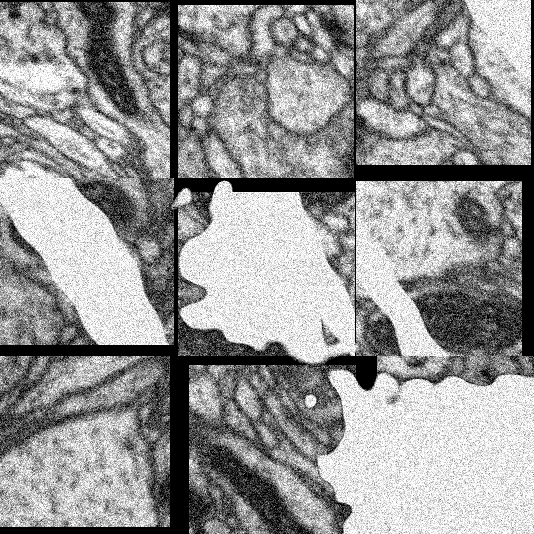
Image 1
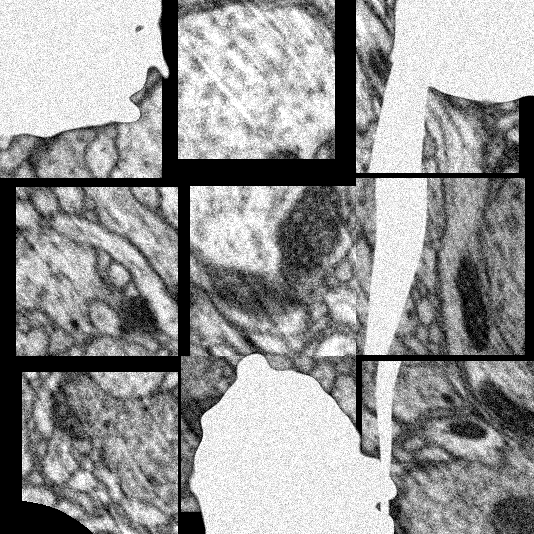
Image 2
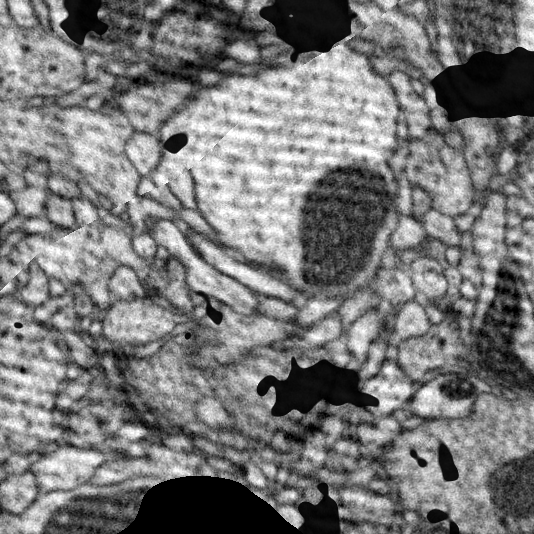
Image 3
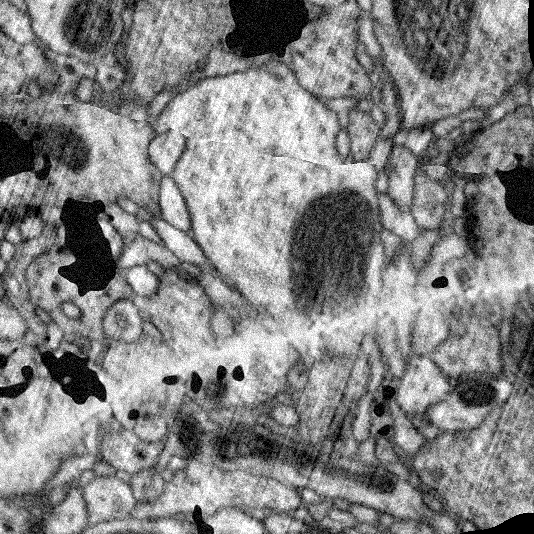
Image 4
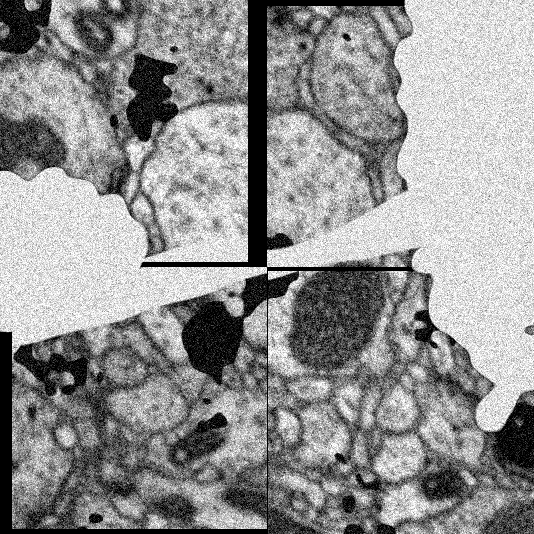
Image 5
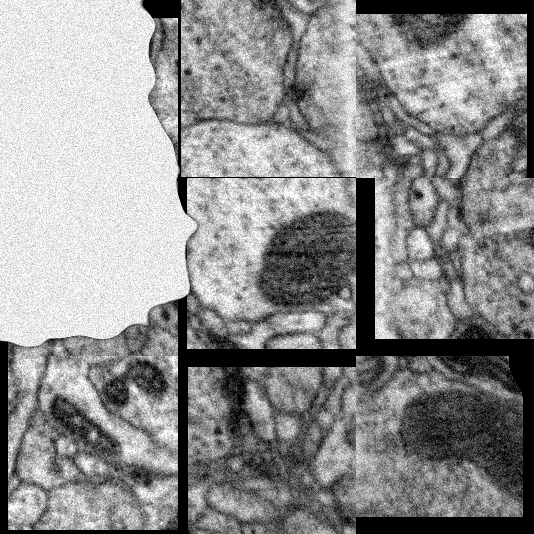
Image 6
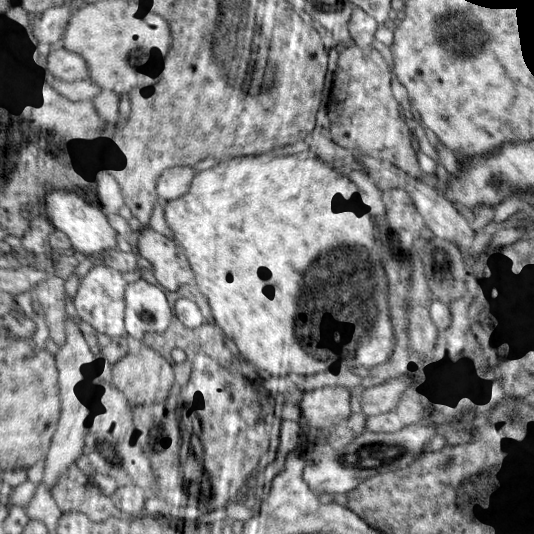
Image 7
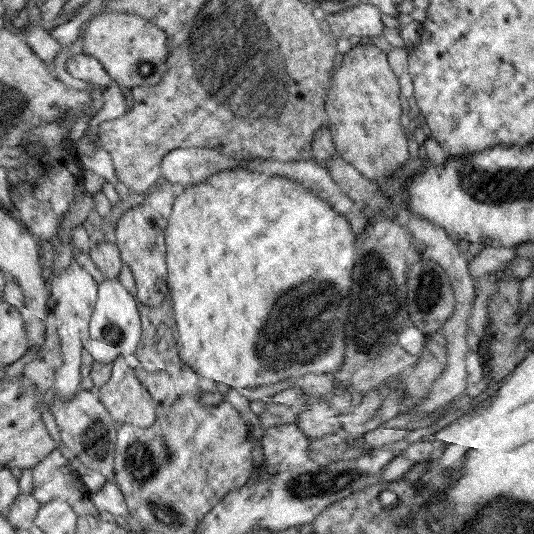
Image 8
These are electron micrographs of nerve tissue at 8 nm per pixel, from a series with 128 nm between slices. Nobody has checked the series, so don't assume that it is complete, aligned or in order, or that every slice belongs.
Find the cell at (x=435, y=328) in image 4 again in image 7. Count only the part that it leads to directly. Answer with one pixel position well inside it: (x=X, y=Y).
(x=379, y=398)

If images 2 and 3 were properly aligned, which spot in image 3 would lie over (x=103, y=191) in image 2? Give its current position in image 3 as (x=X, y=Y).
(x=113, y=192)

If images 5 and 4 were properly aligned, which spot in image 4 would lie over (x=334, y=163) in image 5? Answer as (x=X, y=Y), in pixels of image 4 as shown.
(x=304, y=135)

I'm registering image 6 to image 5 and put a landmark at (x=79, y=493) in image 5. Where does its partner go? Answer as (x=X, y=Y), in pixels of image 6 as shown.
(x=26, y=422)

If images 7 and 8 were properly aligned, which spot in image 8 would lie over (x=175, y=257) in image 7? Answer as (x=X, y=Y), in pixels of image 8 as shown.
(x=157, y=251)

